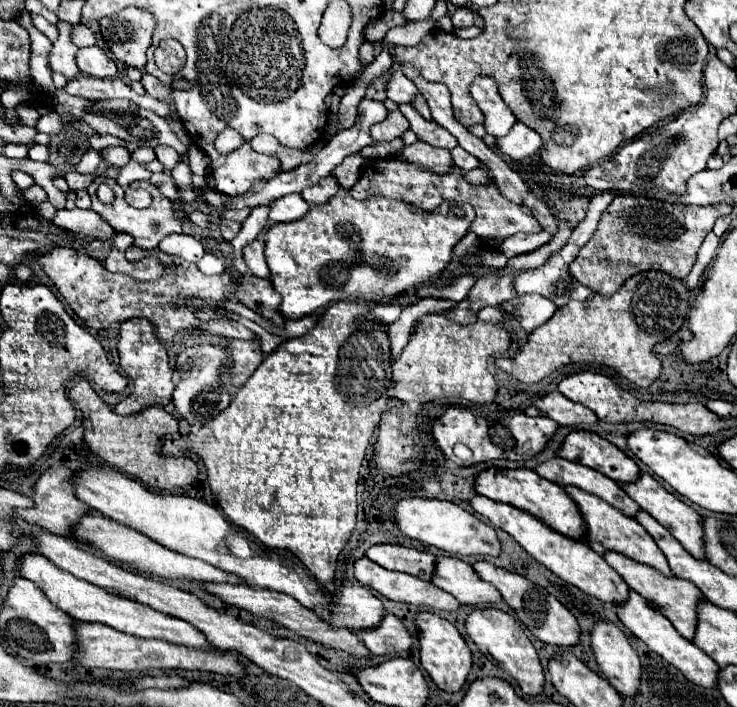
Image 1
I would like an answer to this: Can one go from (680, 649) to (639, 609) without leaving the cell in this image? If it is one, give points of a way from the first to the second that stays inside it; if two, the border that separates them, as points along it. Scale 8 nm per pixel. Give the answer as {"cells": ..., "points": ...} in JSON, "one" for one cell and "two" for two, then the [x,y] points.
{"cells":"one","points":[[659,632]]}

